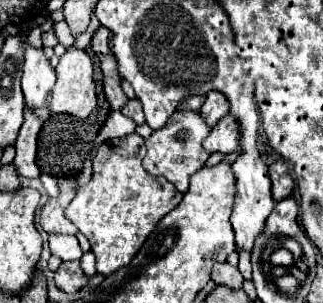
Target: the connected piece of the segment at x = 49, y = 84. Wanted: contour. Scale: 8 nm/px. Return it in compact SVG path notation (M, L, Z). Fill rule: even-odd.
M29 49L23 65L23 95L31 111L47 105L47 97L55 85L55 71L45 59L43 51Z

